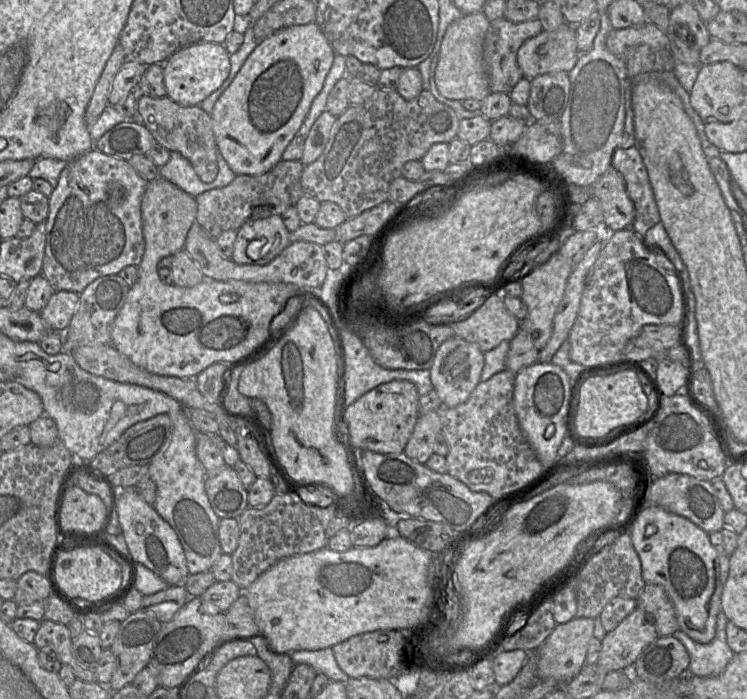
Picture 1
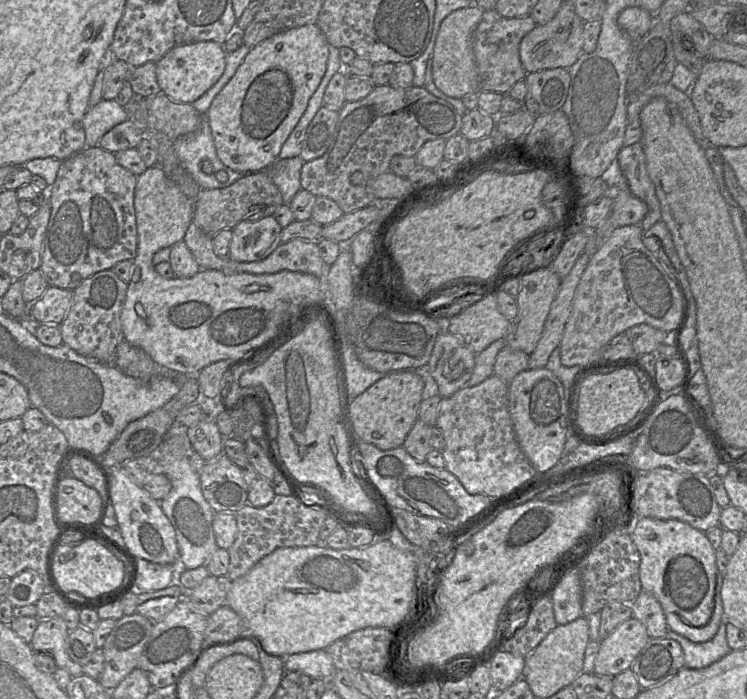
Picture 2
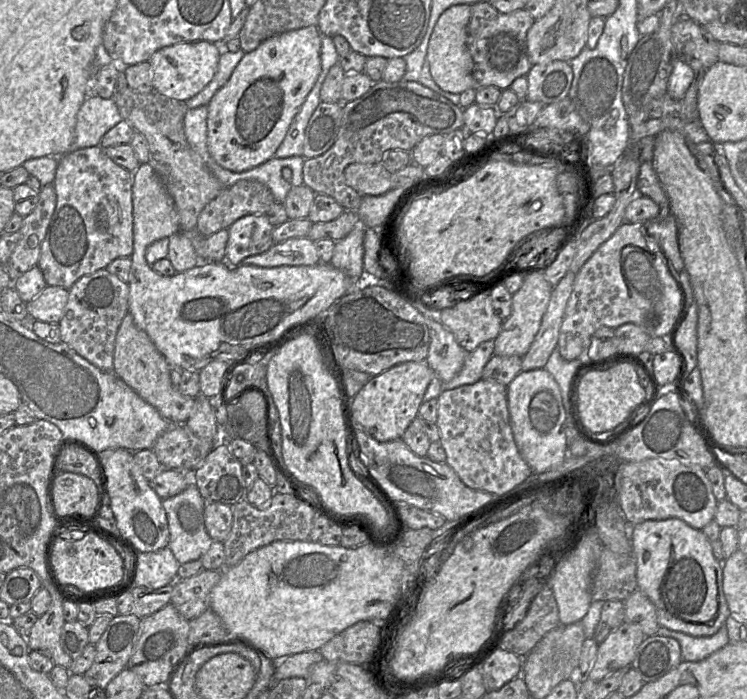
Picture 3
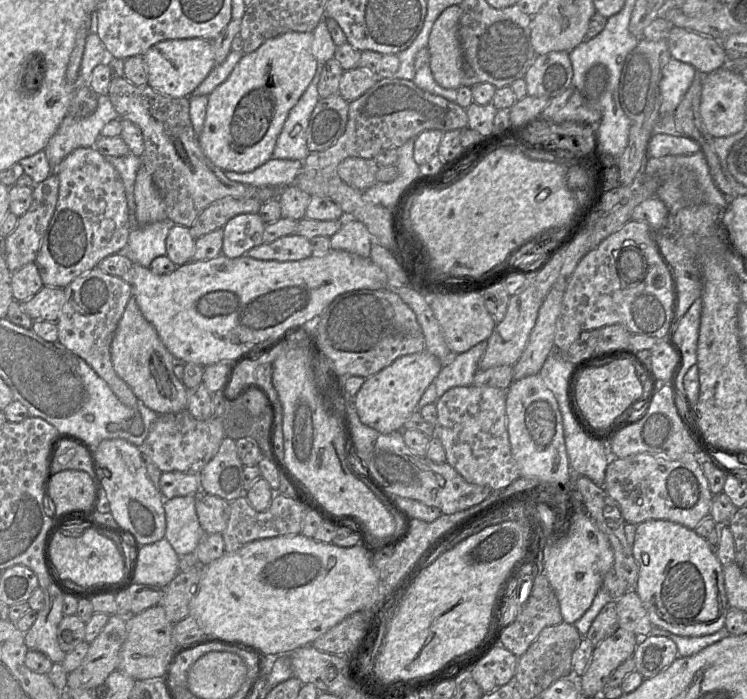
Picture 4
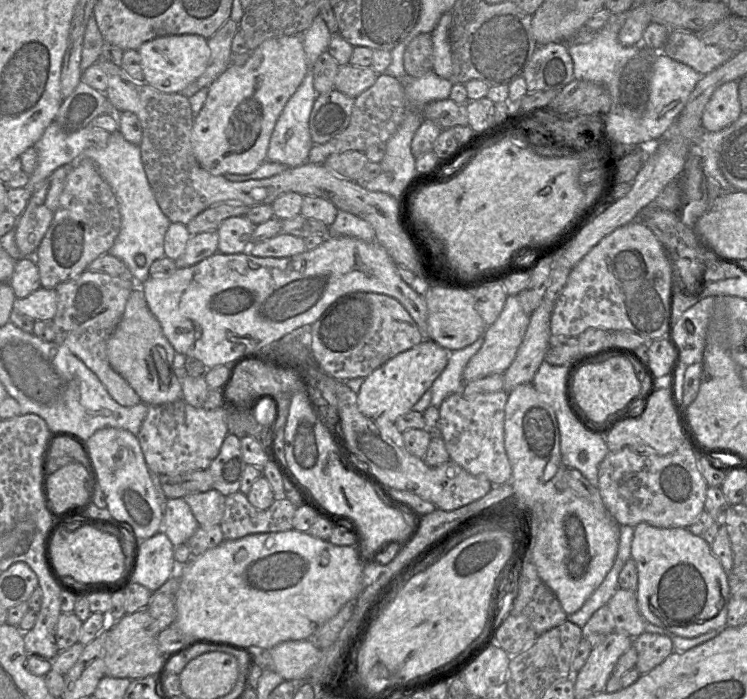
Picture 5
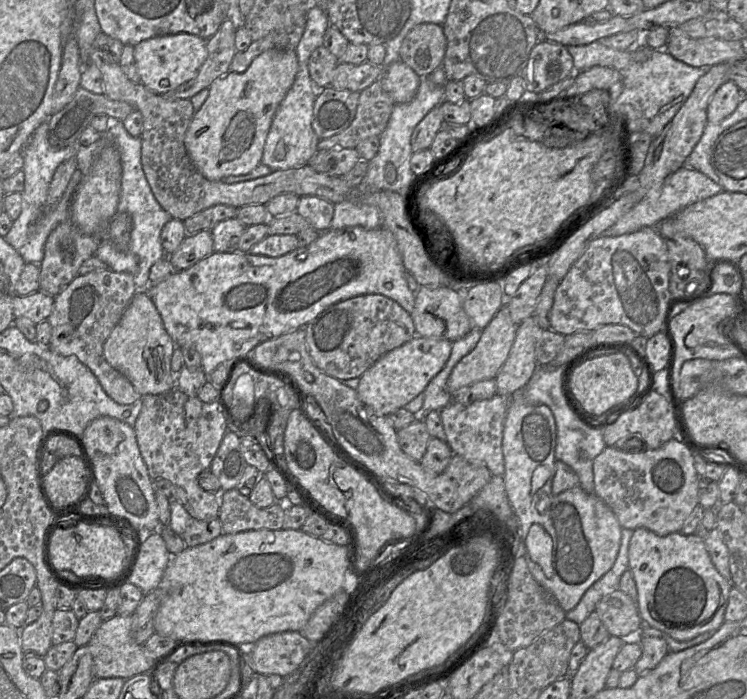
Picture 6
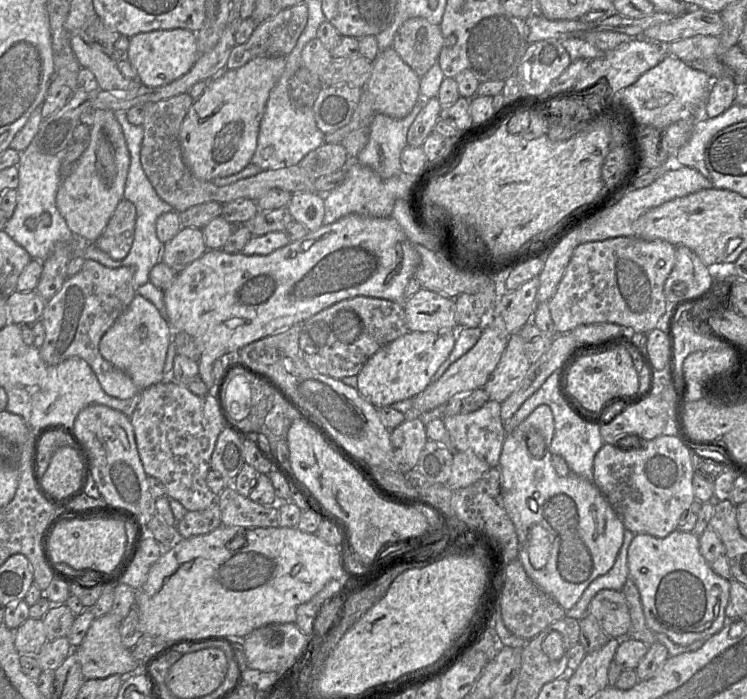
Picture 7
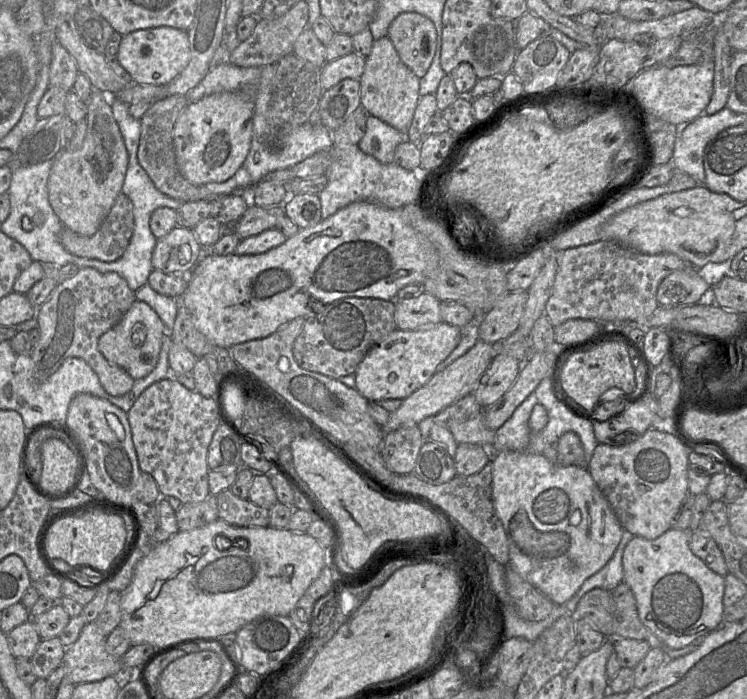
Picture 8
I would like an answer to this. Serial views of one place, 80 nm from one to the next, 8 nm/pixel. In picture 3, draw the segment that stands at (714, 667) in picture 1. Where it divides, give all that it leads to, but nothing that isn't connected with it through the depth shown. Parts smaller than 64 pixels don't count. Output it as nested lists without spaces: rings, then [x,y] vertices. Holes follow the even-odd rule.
[[[724,624],[715,634],[707,637],[692,637],[664,627],[659,627],[656,635],[675,639],[680,645],[682,660],[689,662],[701,661],[729,642]]]

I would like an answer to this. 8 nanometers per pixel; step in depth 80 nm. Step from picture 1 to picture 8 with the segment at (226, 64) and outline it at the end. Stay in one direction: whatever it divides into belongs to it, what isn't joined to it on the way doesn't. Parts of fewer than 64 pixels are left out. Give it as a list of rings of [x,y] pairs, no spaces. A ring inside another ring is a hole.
[[[169,26],[135,30],[123,35],[117,57],[134,84],[166,85],[178,76],[189,62],[187,31]]]

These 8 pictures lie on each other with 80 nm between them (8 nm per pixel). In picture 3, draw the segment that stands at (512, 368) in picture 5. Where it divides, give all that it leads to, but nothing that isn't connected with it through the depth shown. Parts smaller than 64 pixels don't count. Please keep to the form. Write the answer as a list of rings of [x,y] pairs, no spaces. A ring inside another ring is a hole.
[[[568,270],[558,284],[553,287],[540,328],[528,352],[522,357],[522,371],[543,368],[557,346],[560,326],[572,293],[575,276],[576,273]]]

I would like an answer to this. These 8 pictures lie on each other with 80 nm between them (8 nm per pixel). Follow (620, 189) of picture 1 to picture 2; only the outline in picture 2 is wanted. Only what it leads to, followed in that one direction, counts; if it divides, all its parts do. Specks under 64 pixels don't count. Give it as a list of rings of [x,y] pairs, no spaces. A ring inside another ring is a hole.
[[[609,186],[604,195],[613,200],[610,212],[612,227],[639,224],[647,213],[646,203],[631,191],[618,191],[617,187]]]

